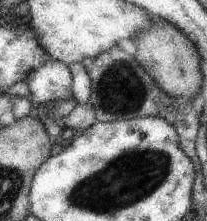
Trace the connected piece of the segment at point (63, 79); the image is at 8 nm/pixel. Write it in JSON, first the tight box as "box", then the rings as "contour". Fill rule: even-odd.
{"box":[22,58,73,109],"contour":[[[54,58],[28,72],[22,80],[29,89],[29,100],[35,109],[49,101],[64,102],[73,96],[73,75],[70,68]]]}

